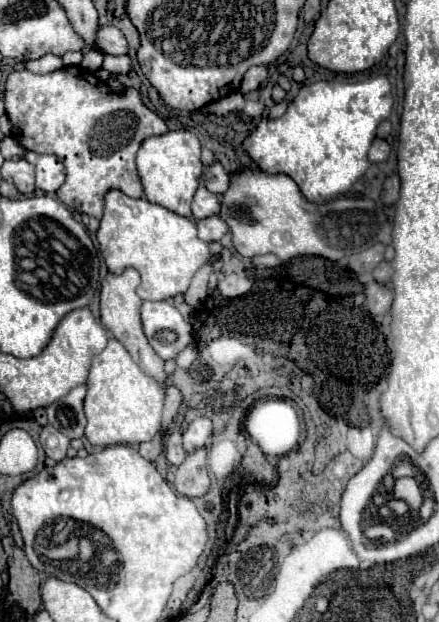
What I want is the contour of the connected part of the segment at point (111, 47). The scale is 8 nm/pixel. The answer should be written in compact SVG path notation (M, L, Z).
M101 26L97 30L97 46L105 52L105 54L113 54L113 56L121 56L129 50L129 46L125 48L125 36L117 26Z

